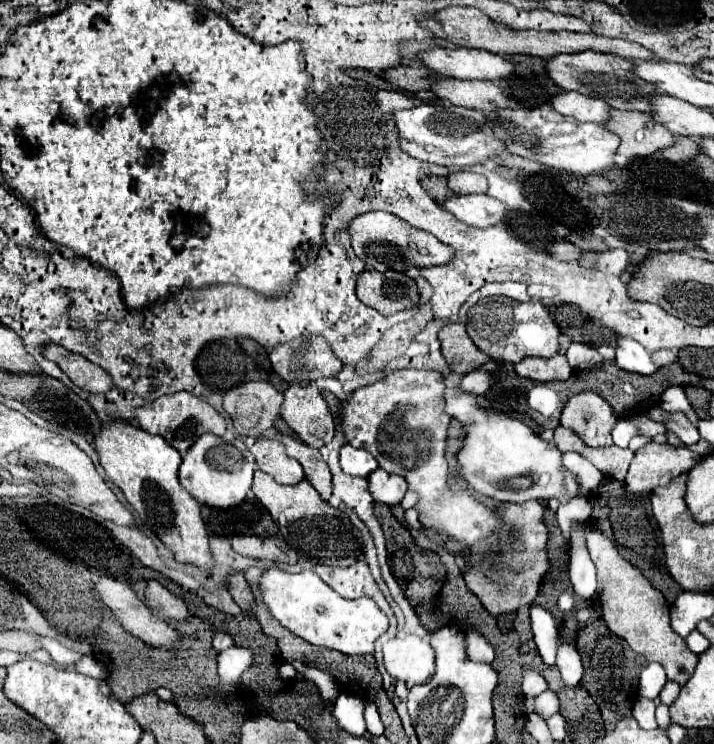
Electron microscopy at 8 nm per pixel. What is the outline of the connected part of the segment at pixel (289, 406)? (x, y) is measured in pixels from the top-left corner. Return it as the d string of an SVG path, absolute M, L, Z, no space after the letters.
M310 383L306 387L300 385L290 385L284 393L284 403L282 403L282 419L288 423L288 427L298 435L298 439L302 443L306 443L308 447L320 449L324 445L328 445L334 437L334 419L332 413L326 405L326 401L322 399L316 383Z

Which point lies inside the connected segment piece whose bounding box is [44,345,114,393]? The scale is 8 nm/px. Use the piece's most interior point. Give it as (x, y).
(92, 378)

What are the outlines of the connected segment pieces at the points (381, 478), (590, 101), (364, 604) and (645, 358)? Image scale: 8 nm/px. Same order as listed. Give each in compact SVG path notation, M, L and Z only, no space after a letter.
M376 469L368 475L368 487L374 497L374 501L384 503L388 507L400 505L404 493L406 493L406 479L400 475L386 473L384 469Z
M562 91L552 99L552 107L562 113L570 115L578 121L590 121L604 125L610 119L610 105L604 99L596 97L584 97L574 91Z
M268 569L260 579L260 591L268 611L294 635L320 647L330 647L346 655L366 655L374 651L374 641L386 633L388 617L372 603L372 599L348 601L326 585L314 571L286 573Z
M618 339L616 347L616 365L630 373L640 375L652 375L658 367L654 365L650 353L634 339Z

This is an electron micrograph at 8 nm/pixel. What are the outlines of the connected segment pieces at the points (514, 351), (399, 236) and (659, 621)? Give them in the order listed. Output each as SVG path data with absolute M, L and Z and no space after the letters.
M504 295L484 297L468 309L468 335L474 345L484 351L492 361L516 365L526 357L552 357L558 351L558 327L548 311L538 303L516 303Z
M372 211L358 215L352 221L352 249L354 253L372 269L384 271L406 271L408 267L434 267L434 265L448 265L454 259L454 247L438 241L428 231L416 229L404 219L388 213L388 211Z
M592 525L586 529L586 547L598 569L598 599L608 629L622 637L636 653L650 661L658 661L666 669L668 679L676 681L678 685L686 685L698 663L698 655L692 653L686 641L670 627L670 607L664 595L654 589L642 571L624 559L616 545Z

